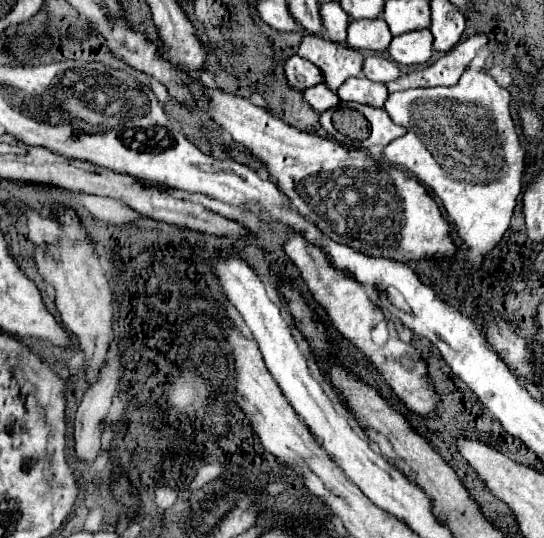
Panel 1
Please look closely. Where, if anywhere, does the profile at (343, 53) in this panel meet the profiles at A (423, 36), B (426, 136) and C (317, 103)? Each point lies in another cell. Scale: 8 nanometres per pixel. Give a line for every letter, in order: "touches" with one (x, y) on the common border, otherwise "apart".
A: apart
B: apart
C: touches (328, 87)

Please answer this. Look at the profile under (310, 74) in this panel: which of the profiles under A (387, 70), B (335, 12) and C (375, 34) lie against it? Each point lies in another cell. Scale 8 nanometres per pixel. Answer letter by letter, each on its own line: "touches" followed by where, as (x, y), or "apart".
A: apart
B: apart
C: apart

